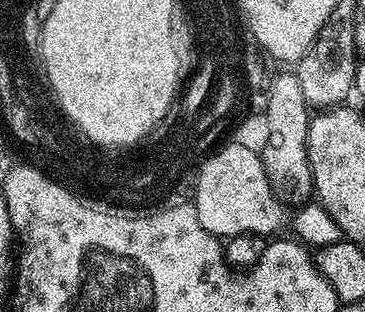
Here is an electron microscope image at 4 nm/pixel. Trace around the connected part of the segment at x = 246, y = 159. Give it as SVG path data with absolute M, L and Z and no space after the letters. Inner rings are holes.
M232 141L226 145L213 154L199 171L195 197L193 196L193 206L199 213L199 223L208 232L220 239L242 235L247 232L266 237L276 234L275 231L285 223L285 211L287 209L270 189L270 181L266 175L266 170L263 169L260 154Z

